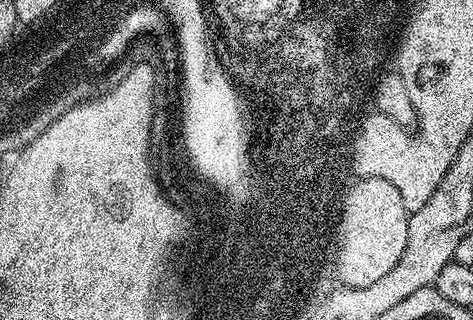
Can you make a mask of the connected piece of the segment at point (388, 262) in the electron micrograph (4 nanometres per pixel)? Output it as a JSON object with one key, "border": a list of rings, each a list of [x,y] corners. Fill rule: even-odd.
{"border":[[[360,178],[355,181],[357,184],[344,196],[344,201],[340,204],[340,221],[334,224],[334,238],[340,241],[340,248],[343,251],[336,253],[337,273],[342,274],[343,284],[348,284],[350,288],[361,288],[370,286],[378,282],[378,278],[383,278],[394,266],[398,266],[398,258],[406,250],[406,230],[408,229],[408,217],[410,213],[402,202],[402,194],[390,186],[382,178]]]}

